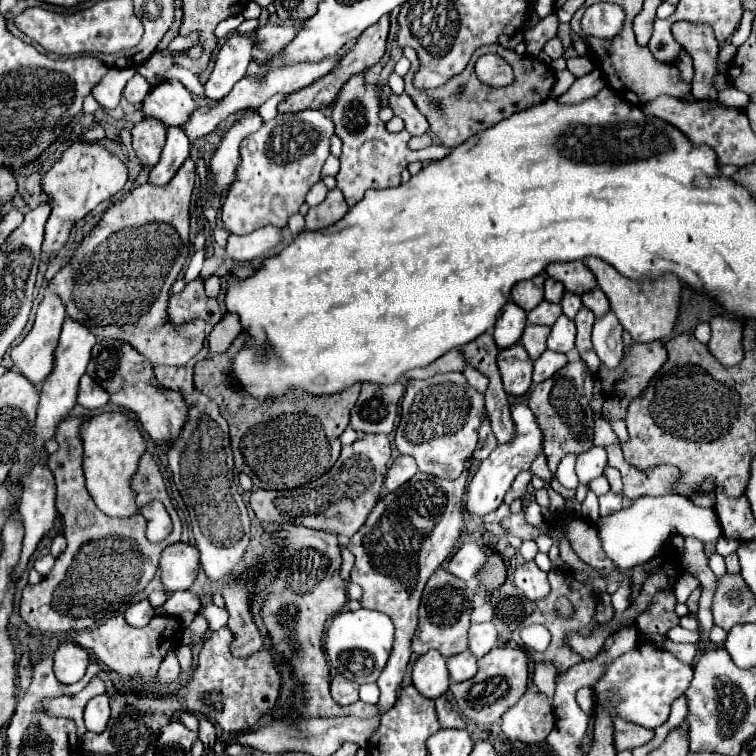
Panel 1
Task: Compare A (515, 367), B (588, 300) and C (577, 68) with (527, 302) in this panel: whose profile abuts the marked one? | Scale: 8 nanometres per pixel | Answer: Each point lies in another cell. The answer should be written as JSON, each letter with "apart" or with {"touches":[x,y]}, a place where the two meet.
{"A":"apart","B":"apart","C":"apart"}

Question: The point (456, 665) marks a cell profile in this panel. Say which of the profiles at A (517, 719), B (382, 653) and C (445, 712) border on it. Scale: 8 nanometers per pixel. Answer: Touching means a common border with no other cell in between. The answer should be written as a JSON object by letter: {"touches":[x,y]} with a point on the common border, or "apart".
{"A":"apart","B":"apart","C":"apart"}

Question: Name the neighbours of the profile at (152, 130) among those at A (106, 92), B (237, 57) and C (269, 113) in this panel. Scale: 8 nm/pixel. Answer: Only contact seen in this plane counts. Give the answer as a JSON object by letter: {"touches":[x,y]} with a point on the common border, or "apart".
{"A":"apart","B":"apart","C":"apart"}

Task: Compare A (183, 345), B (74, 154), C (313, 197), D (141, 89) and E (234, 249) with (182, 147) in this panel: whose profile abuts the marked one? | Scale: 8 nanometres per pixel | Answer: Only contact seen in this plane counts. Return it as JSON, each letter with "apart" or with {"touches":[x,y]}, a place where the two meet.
{"A":{"touches":[171,178]},"B":"apart","C":"apart","D":"apart","E":"apart"}

